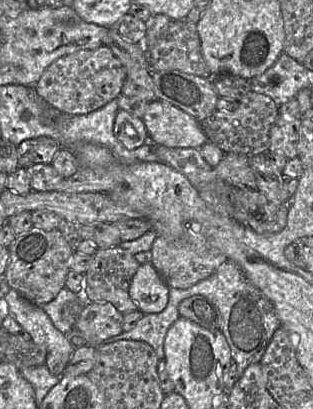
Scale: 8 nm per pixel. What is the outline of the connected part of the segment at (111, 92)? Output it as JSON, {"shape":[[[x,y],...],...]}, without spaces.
{"shape":[[[102,45],[57,59],[42,74],[34,90],[48,106],[62,113],[58,115],[85,115],[118,98],[126,78],[124,64]]]}

